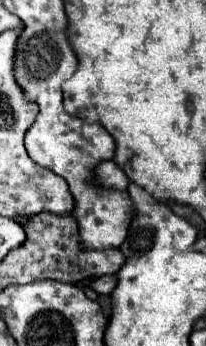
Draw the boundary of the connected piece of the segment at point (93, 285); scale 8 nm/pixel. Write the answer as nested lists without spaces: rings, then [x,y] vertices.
[[[103,275],[103,277],[95,277],[89,283],[89,289],[93,289],[97,295],[109,295],[115,285],[117,285],[117,277],[115,275]]]

